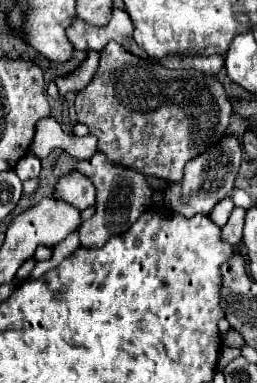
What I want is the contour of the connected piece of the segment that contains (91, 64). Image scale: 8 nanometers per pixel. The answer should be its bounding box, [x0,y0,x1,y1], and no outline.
[55,50,99,96]

